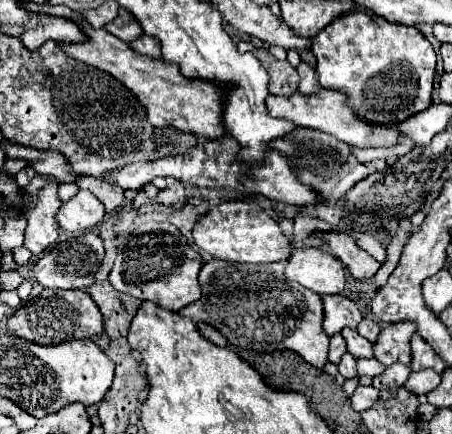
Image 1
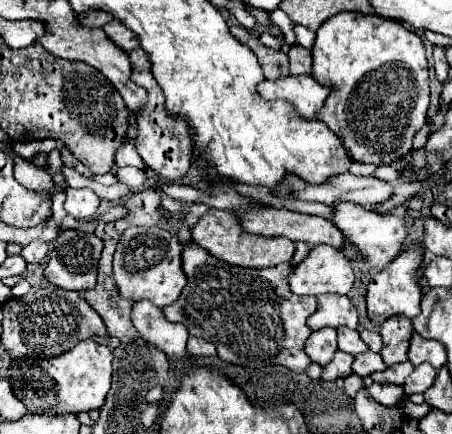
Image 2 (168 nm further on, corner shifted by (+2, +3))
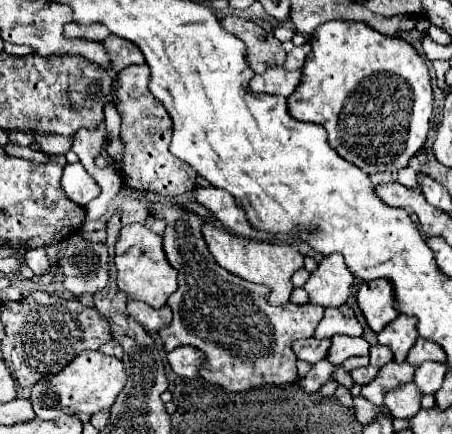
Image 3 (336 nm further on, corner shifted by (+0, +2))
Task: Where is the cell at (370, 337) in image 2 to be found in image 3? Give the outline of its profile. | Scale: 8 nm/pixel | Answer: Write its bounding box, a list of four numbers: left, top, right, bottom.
[371,344,393,368]

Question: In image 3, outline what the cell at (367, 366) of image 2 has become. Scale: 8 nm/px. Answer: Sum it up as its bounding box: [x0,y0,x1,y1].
[351,366,379,384]

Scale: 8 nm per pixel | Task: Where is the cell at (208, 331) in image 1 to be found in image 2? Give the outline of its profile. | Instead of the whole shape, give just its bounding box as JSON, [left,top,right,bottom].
[187,337,215,357]

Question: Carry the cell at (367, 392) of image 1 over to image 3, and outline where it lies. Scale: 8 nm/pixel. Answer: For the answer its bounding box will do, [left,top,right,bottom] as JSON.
[385,382,421,418]

